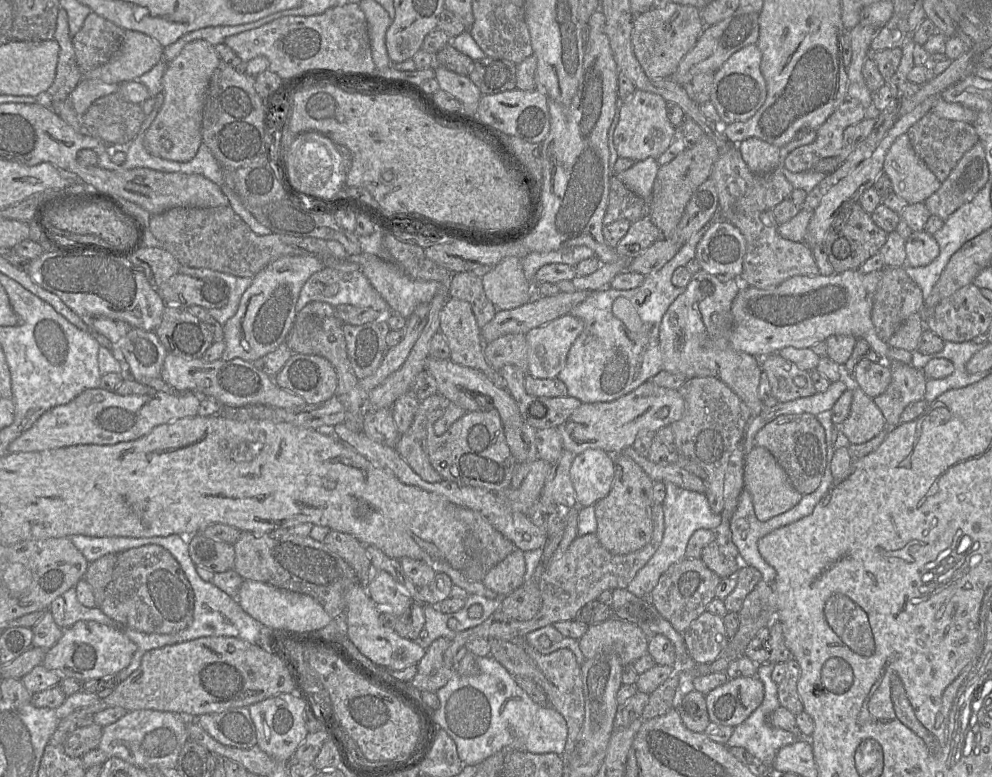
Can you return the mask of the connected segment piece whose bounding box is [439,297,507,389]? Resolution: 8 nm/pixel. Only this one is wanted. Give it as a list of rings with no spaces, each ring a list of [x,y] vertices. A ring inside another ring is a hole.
[[[449,297],[439,314],[439,332],[442,333],[450,348],[450,360],[456,364],[480,370],[495,386],[506,389],[507,384],[499,371],[494,370],[484,356],[484,342],[480,328],[468,302]]]

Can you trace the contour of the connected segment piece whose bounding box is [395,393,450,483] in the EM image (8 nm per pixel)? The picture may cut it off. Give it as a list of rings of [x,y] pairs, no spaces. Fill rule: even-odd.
[[[436,393],[420,401],[409,429],[399,436],[395,446],[397,453],[425,481],[435,483],[443,478],[429,461],[427,447],[427,420],[431,412],[445,409],[449,400]]]

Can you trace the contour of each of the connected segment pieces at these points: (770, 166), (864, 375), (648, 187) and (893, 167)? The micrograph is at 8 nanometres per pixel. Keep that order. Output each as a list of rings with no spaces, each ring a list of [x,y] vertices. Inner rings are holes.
[[[755,137],[741,141],[737,146],[753,174],[764,174],[779,167],[779,147]]]
[[[859,361],[853,376],[861,390],[871,399],[885,392],[891,382],[891,369],[886,362]]]
[[[647,158],[642,161],[635,162],[629,169],[615,174],[615,176],[634,194],[649,201],[649,214],[650,214],[650,198],[654,181],[659,169],[659,164],[655,158]]]
[[[906,133],[897,137],[888,149],[883,172],[890,179],[893,192],[908,204],[924,202],[941,185],[916,154]]]

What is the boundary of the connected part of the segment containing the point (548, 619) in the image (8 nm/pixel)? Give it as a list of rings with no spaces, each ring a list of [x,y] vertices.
[[[662,504],[652,505],[653,533],[651,540],[640,550],[615,555],[606,550],[595,533],[578,536],[558,559],[551,559],[535,571],[534,578],[542,596],[542,606],[539,612],[530,620],[517,621],[506,617],[500,607],[483,623],[467,630],[458,632],[451,645],[444,652],[444,664],[454,668],[454,657],[458,650],[475,638],[500,639],[509,642],[523,640],[524,637],[539,628],[552,625],[555,622],[574,620],[576,614],[587,603],[597,600],[605,590],[627,589],[628,584],[636,574],[647,564],[659,548],[664,534],[664,512]]]

